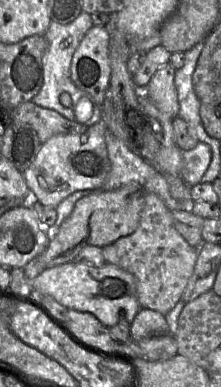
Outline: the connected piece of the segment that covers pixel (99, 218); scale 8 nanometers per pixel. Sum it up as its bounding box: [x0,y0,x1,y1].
[41,184,145,269]

